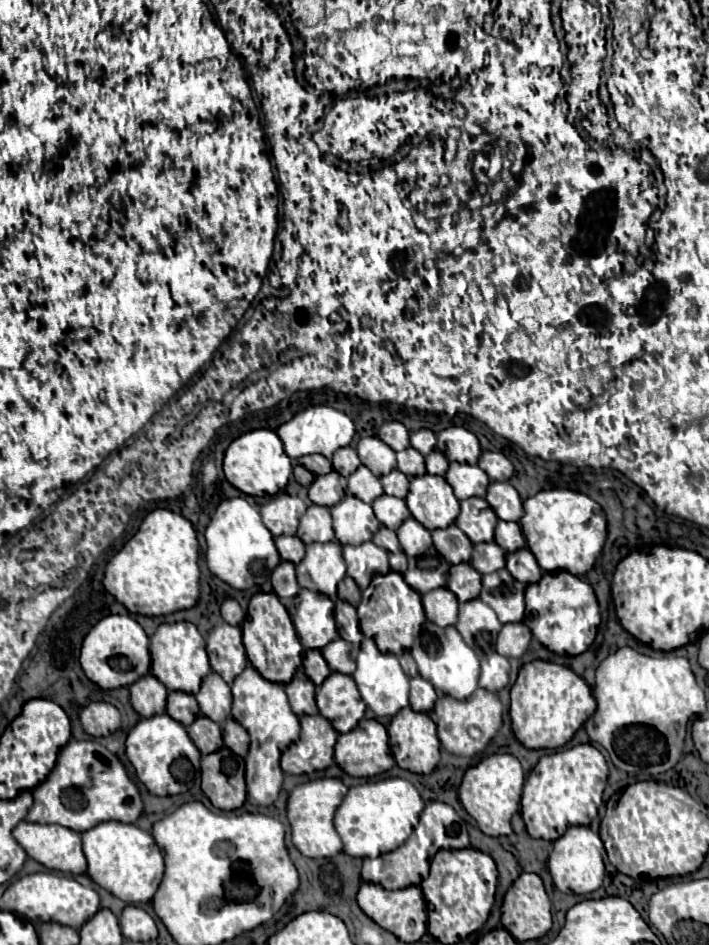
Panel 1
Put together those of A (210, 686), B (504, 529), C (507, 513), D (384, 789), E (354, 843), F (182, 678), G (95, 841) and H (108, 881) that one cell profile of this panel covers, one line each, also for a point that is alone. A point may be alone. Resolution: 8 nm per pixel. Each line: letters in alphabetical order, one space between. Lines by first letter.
A
B
C
D E
F
G H

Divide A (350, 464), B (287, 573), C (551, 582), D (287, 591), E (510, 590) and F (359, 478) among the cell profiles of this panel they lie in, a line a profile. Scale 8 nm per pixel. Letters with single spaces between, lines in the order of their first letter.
A
B D
C
E
F

